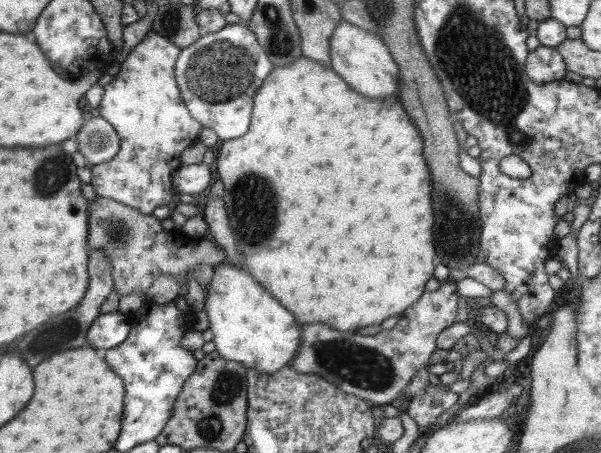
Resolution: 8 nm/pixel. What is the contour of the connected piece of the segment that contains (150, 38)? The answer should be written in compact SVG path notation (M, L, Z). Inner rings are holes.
M150 30L147 32L143 40L132 48L126 59L123 60L122 63L117 64L114 80L103 86L104 96L102 96L102 100L100 101L100 116L106 119L106 121L108 121L108 123L116 129L116 133L118 134L120 140L120 151L116 154L116 156L114 156L114 158L110 158L108 162L95 164L92 167L92 180L90 184L92 185L94 191L96 191L98 197L106 197L114 201L118 201L126 206L138 209L140 213L145 215L152 215L153 210L156 210L158 206L162 206L163 204L168 206L170 204L175 193L172 182L173 173L183 166L180 161L181 154L184 152L185 148L188 148L199 139L199 133L201 132L201 129L204 128L204 126L201 123L198 123L198 120L190 114L190 111L188 110L186 104L184 104L181 97L181 92L175 77L175 64L180 51L181 48L178 48L178 45L174 44L172 40L164 37L158 32L154 32L154 30Z

